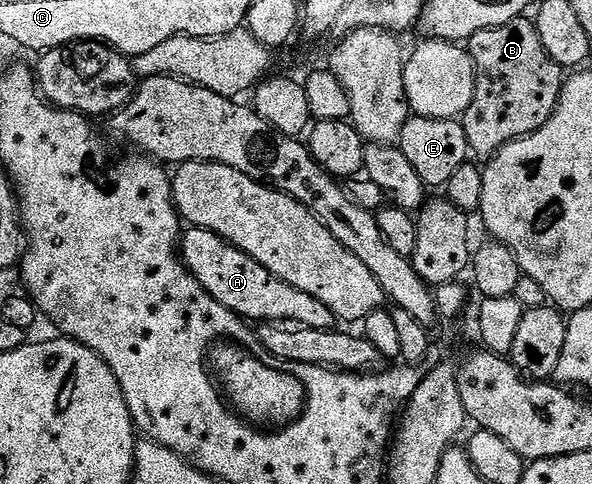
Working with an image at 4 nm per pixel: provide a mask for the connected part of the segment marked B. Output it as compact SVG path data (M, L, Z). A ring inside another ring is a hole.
M527 16L516 17L510 23L502 23L502 27L478 31L466 42L466 48L476 68L474 99L462 115L468 152L473 158L491 159L502 147L530 136L546 124L556 110L560 92L564 90L566 73L558 63L554 63L554 59L550 59L550 55L546 55L546 47L542 47L542 39L538 39L536 22Z

